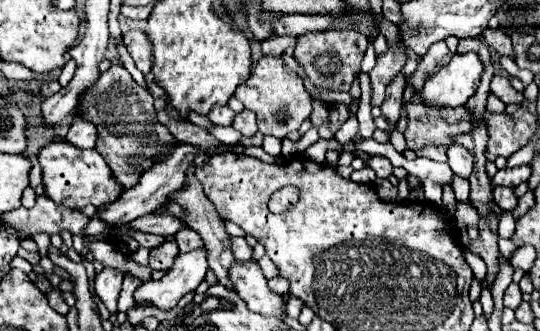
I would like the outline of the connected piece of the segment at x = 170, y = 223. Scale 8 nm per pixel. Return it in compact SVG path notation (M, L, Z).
M146 214L142 218L138 218L136 222L132 222L134 228L144 230L144 232L152 232L152 234L162 234L166 238L174 238L174 234L180 228L186 228L182 224L182 220L174 218L174 216L154 216L154 214Z

